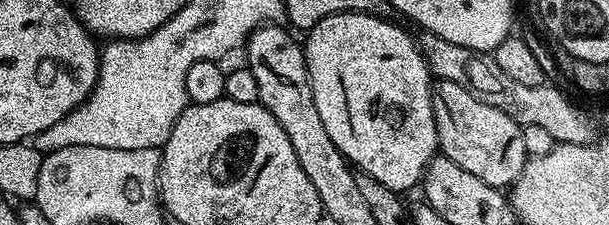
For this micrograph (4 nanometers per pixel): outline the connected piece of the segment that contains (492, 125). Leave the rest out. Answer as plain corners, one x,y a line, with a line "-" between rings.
437,80
430,96
441,154
456,161
460,169
468,169
468,173
480,177
480,181
499,189
509,188
528,162
522,127
455,81

